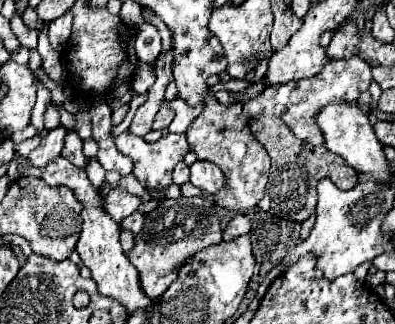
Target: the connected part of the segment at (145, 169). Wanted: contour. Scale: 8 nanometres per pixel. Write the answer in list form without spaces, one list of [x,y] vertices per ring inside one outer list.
[[[124,132],[124,134],[120,134],[116,138],[116,148],[134,162],[132,174],[140,180],[140,184],[150,190],[154,200],[162,202],[166,188],[172,184],[172,170],[174,170],[174,166],[188,152],[188,142],[186,142],[186,134],[168,134],[168,136],[162,136],[158,142],[150,144],[144,138],[138,138],[138,136],[130,134],[130,132]]]

